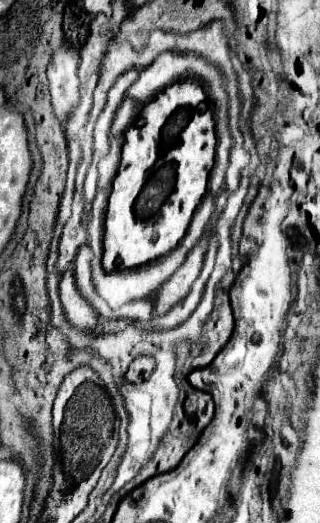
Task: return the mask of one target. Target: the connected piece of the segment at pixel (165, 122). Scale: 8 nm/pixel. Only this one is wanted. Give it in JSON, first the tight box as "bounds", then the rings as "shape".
{"bounds":[103,81,215,271],"shape":[[[179,81],[141,107],[133,125],[125,131],[121,165],[113,179],[111,195],[105,209],[103,231],[103,271],[125,271],[147,265],[177,247],[183,239],[195,207],[207,191],[207,179],[215,157],[215,117],[213,109],[197,81]]]}

